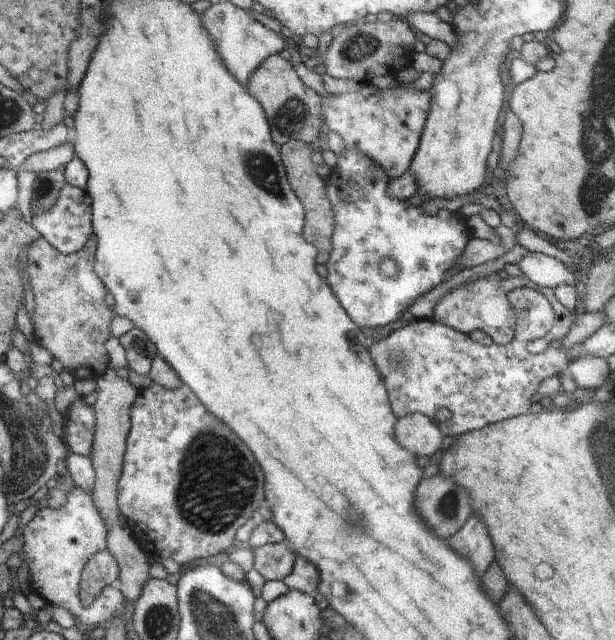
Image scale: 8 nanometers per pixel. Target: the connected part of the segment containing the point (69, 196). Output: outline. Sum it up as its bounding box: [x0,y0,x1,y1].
[32,182,92,255]

